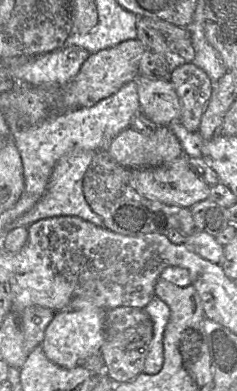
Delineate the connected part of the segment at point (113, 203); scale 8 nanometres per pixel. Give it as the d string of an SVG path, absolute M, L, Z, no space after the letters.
M106 150L94 153L91 164L83 177L83 194L91 209L102 218L105 228L126 236L140 236L148 233L162 233L165 235L169 229L176 229L184 236L189 236L198 231L189 208L148 199L130 186L129 178L130 169L119 165Z

